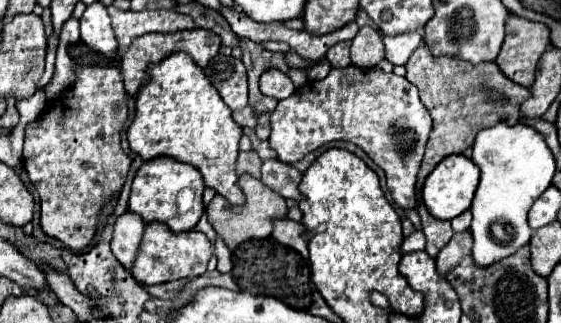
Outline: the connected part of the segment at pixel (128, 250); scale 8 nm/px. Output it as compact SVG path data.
M125 211L113 225L111 251L117 257L117 261L127 269L131 269L135 261L143 227L145 227L145 221L141 219L141 215L135 215L131 211Z

